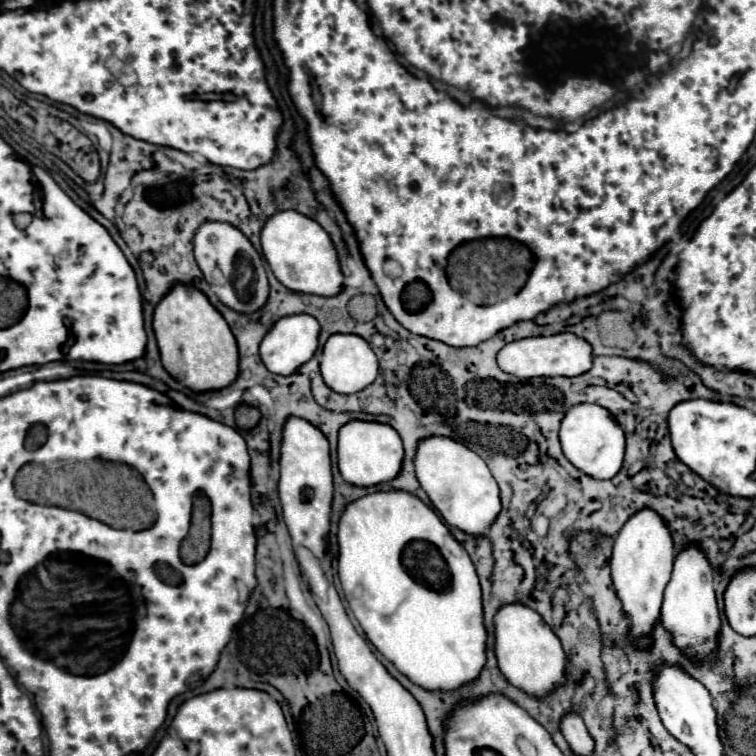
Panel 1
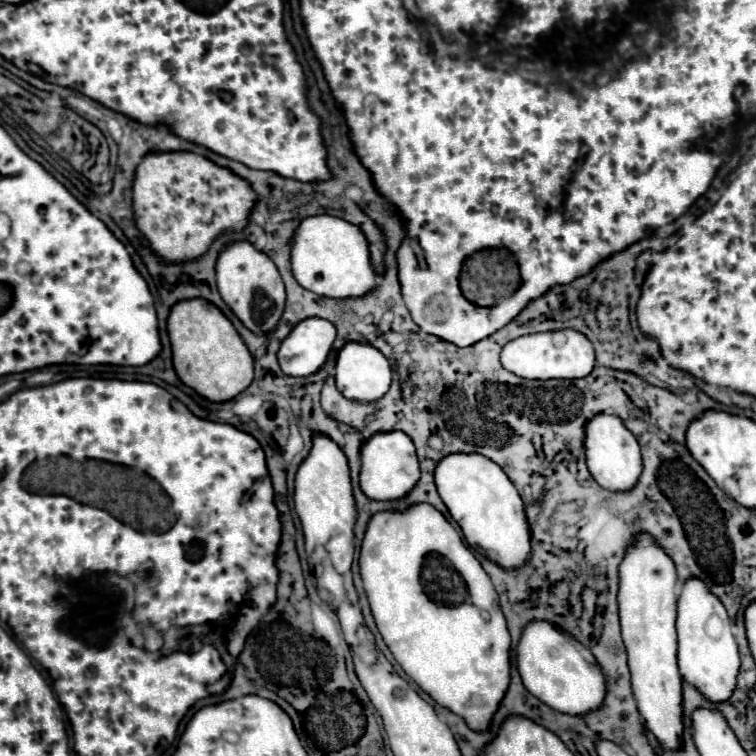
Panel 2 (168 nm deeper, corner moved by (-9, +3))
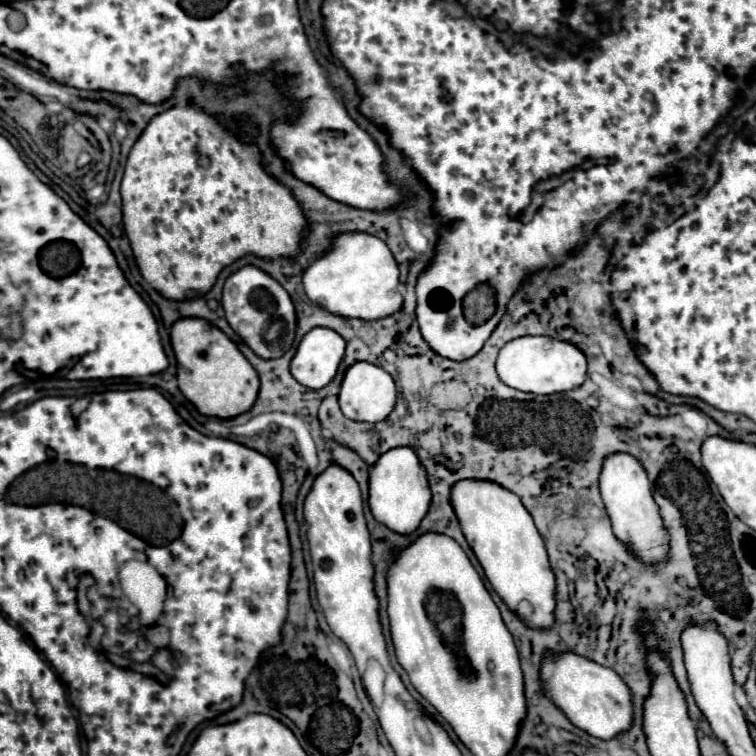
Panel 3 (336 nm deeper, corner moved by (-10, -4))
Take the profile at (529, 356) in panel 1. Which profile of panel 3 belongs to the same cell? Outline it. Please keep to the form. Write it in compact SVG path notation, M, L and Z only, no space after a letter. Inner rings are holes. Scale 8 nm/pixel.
M518 337L508 341L496 359L496 373L502 383L512 389L536 393L536 395L552 395L576 389L586 379L586 357L580 349L566 341L558 341L552 337Z

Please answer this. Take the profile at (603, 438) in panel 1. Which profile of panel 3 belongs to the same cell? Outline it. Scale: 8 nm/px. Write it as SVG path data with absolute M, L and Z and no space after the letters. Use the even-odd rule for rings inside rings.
M614 453L606 457L602 473L600 473L600 491L602 501L606 505L608 517L612 521L614 535L628 551L636 557L636 561L644 565L666 563L670 557L668 529L664 529L664 521L660 517L660 507L652 499L652 487L646 477L644 467L628 453Z

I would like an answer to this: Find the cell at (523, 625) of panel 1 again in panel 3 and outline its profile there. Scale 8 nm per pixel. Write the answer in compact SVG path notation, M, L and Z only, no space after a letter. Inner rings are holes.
M564 653L560 657L544 655L542 667L542 687L548 697L566 713L566 717L598 739L614 739L632 727L632 693L628 685L612 669L598 665L586 657Z

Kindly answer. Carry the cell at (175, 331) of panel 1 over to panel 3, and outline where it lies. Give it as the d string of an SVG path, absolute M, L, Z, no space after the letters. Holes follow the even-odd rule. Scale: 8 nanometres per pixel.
M180 319L170 329L170 341L178 361L178 387L200 415L232 419L252 409L260 387L258 373L218 327L204 319Z

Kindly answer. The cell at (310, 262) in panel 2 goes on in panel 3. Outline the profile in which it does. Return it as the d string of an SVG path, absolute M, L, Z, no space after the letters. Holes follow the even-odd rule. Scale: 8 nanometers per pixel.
M342 233L334 239L330 253L316 259L304 271L304 289L310 301L346 319L376 321L402 309L398 291L400 271L388 245L368 233Z

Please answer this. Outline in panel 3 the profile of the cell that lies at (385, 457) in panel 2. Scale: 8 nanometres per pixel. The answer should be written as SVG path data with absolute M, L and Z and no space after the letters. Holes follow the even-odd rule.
M396 447L384 453L372 473L370 473L370 511L376 521L386 525L398 535L412 535L424 515L428 513L428 505L432 501L432 493L428 487L428 477L416 453L410 447Z

